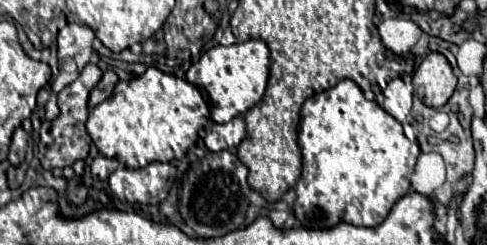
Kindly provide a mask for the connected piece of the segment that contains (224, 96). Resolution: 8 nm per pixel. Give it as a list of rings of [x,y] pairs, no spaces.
[[[248,40],[236,42],[232,46],[214,46],[206,50],[200,56],[200,60],[190,66],[190,70],[186,72],[186,80],[208,94],[212,120],[224,124],[230,122],[234,116],[244,114],[262,100],[268,82],[268,72],[270,72],[268,46],[262,40]]]

